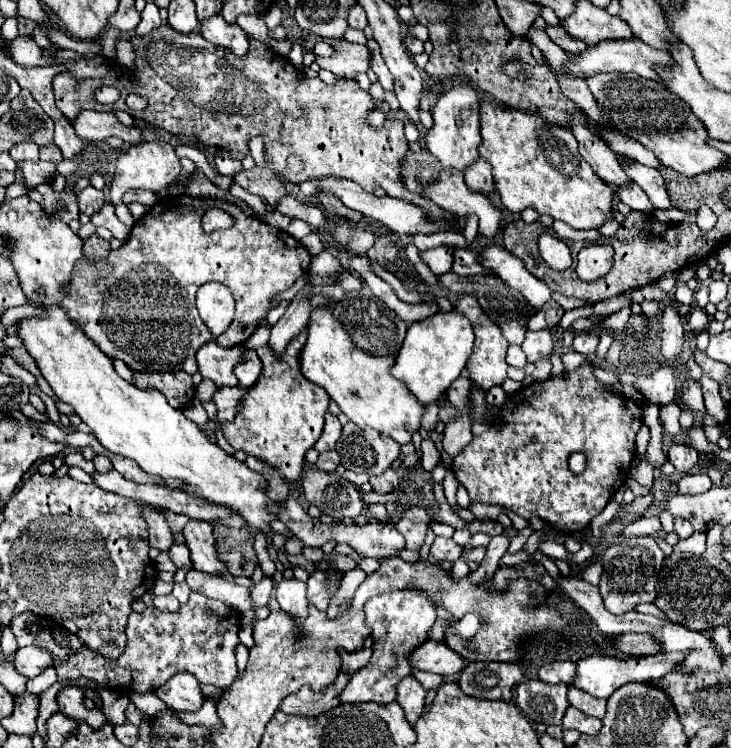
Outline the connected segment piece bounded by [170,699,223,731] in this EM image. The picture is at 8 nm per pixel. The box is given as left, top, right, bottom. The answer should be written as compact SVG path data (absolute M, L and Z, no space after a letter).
M206 699L201 709L196 712L179 712L173 711L181 721L188 725L200 724L211 728L212 730L220 731L222 729L222 722L216 715L216 705L213 699Z

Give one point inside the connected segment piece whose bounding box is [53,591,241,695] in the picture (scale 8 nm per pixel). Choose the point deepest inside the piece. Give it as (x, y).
(201, 638)

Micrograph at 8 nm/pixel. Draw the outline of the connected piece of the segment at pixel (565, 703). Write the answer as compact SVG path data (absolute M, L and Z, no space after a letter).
M529 679L517 687L517 707L529 721L543 725L561 725L561 719L571 705L567 699L569 685L547 685L539 679Z

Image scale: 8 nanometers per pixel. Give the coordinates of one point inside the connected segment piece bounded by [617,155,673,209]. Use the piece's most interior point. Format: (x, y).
(650, 180)

